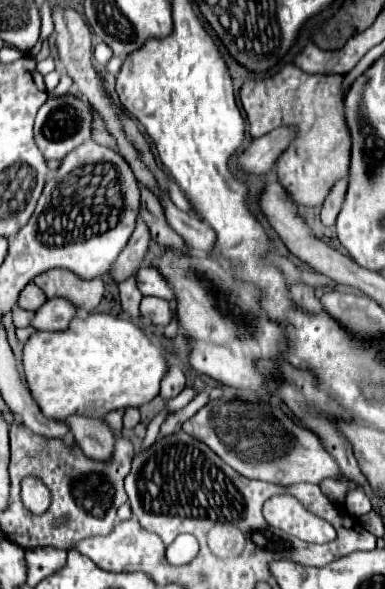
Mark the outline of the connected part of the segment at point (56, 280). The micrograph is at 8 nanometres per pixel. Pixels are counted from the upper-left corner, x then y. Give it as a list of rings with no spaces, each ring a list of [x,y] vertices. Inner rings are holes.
[[[50,269],[46,273],[40,273],[34,283],[48,297],[66,297],[74,301],[82,311],[92,311],[104,295],[102,279],[86,281],[68,269]]]

